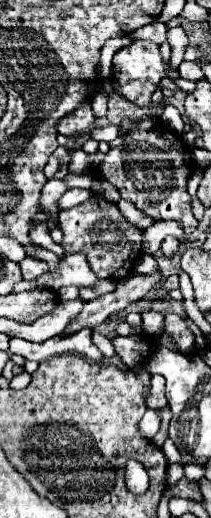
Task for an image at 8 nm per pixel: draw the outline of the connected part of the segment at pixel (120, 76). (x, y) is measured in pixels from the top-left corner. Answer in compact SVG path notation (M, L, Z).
M133 41L131 45L117 51L113 57L113 79L117 83L115 93L123 99L135 103L137 107L147 107L151 103L151 95L155 93L159 81L167 75L167 63L161 59L159 45L153 41Z

